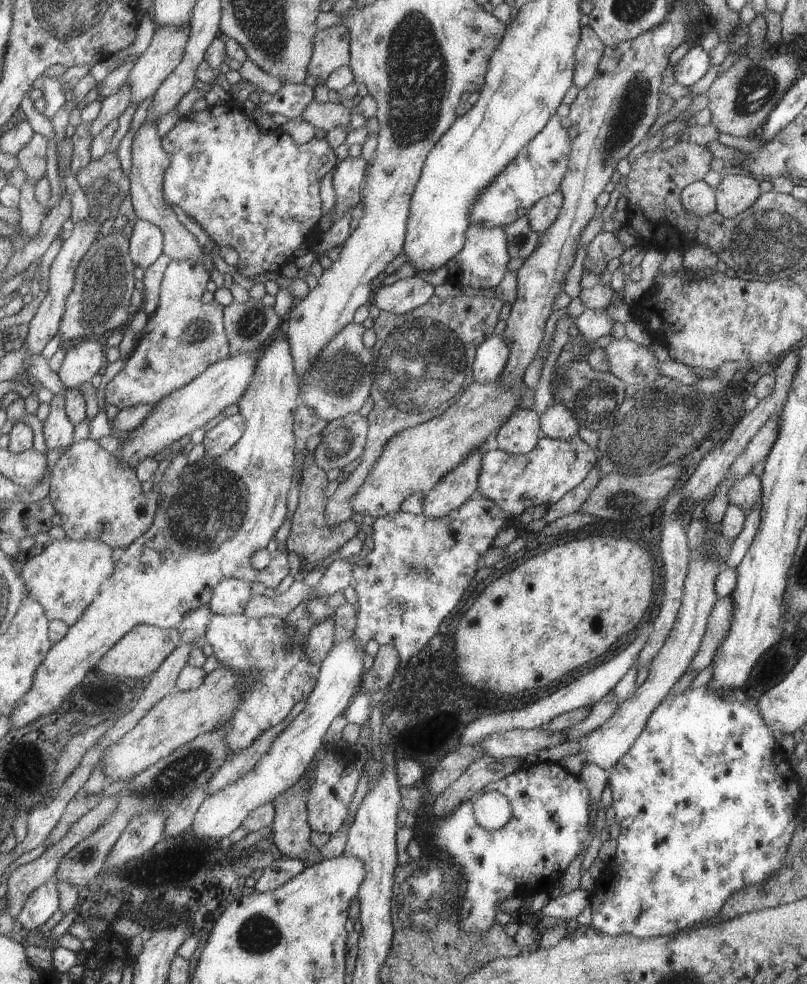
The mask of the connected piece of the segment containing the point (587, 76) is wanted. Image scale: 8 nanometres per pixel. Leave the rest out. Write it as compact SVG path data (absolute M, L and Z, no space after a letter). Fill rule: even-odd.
M590 25L583 26L583 42L575 52L577 67L574 83L578 88L586 88L598 74L600 60L603 59L607 46Z

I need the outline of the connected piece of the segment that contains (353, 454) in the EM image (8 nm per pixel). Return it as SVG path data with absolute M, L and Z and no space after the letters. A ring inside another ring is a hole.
M360 413L329 421L320 433L322 439L315 450L316 464L324 472L342 470L363 453L367 430L368 420Z

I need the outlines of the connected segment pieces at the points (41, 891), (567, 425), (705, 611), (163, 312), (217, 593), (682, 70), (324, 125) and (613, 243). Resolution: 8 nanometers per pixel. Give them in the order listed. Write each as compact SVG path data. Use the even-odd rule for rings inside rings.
M53 877L51 880L48 880L46 884L42 884L42 886L38 886L32 894L26 899L24 903L24 912L20 914L20 922L19 925L21 930L31 931L36 930L42 924L44 924L56 910L59 908L59 890L58 890L58 882L56 882Z
M560 402L548 406L540 416L540 428L544 437L568 440L578 435L578 422L575 415Z
M704 546L691 550L688 572L683 586L683 598L678 611L678 616L672 630L668 633L664 646L654 656L647 666L649 675L645 682L638 686L638 690L625 701L621 701L612 715L596 730L586 735L580 741L580 747L576 754L561 758L558 762L568 768L570 772L582 773L584 764L596 764L609 771L625 752L630 750L632 744L640 733L646 728L648 718L664 697L672 690L672 686L680 680L680 677L688 670L690 660L696 656L700 648L702 637L707 629L708 617L718 600L715 591L715 580L724 567L720 558L708 556L708 550Z
M171 260L171 263L166 268L159 292L159 305L156 309L156 312L147 318L147 323L143 330L140 332L140 340L138 340L138 345L135 346L134 354L130 355L128 361L125 363L124 368L116 374L104 388L104 400L105 404L112 404L116 406L119 411L125 408L130 408L131 406L138 405L148 405L154 406L160 402L160 400L166 398L167 395L170 395L171 392L178 391L179 388L186 386L186 384L191 383L192 380L198 378L207 370L208 367L211 367L212 364L216 364L219 360L227 359L230 355L230 349L228 346L228 337L225 331L225 326L222 324L222 305L218 304L215 300L208 301L208 304L202 302L202 294L206 290L206 284L210 282L210 272L204 264L196 262L195 260Z
M225 578L212 592L211 602L208 604L213 614L244 615L247 604L251 602L250 583L235 578Z
M700 45L691 46L688 52L675 64L675 82L682 86L692 86L708 72L711 64L710 53Z
M312 99L301 118L310 122L315 128L322 128L325 132L338 126L350 127L352 111L341 103L331 103L327 100L317 102Z
M604 230L587 245L583 268L594 273L604 272L608 262L612 258L619 258L626 250L615 233Z

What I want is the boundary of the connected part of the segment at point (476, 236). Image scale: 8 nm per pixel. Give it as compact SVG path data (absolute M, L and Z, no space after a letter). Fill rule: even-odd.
M471 224L466 230L466 242L464 248L446 264L448 270L448 278L453 278L452 282L459 286L470 286L470 288L496 288L504 279L507 272L507 264L510 260L508 256L508 239L504 228L480 228Z

